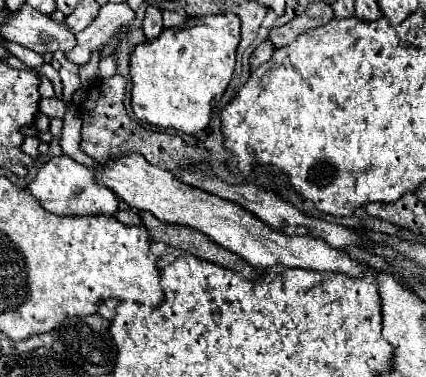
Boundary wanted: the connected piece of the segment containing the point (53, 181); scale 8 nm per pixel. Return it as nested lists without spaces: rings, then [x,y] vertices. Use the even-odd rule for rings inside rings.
[[[70,156],[50,158],[34,176],[34,180],[26,186],[26,190],[52,214],[70,216],[70,214],[108,214],[114,216],[118,210],[118,198],[114,198],[112,190],[98,186],[94,182],[94,174],[90,168],[78,164]]]

